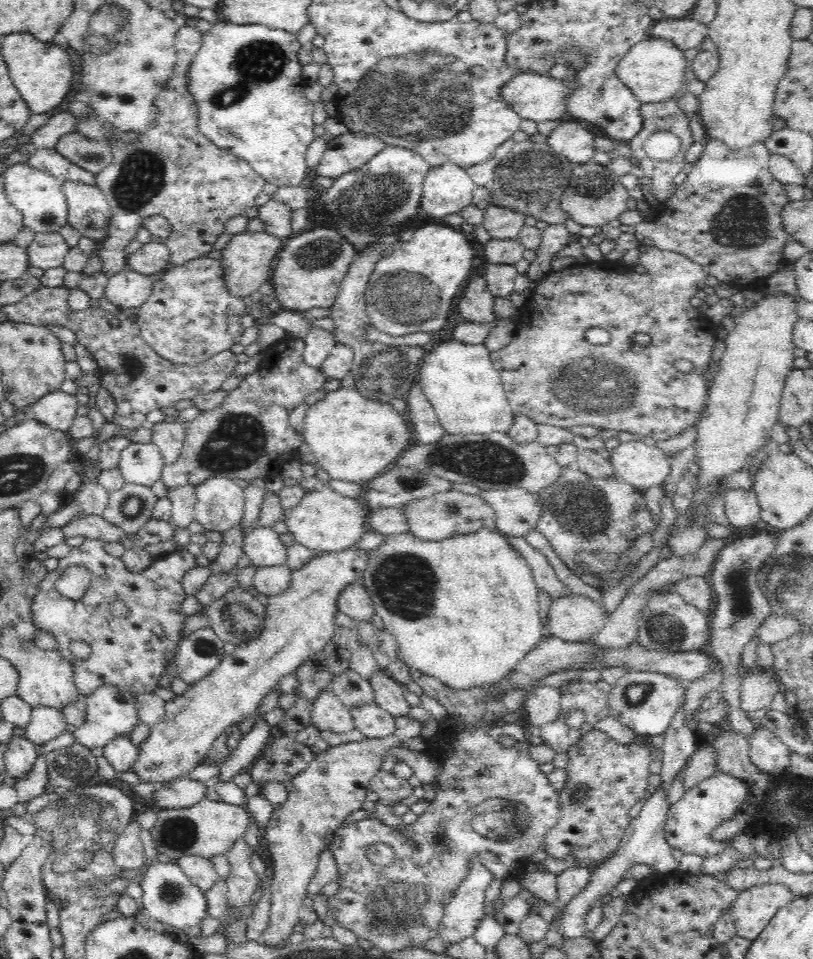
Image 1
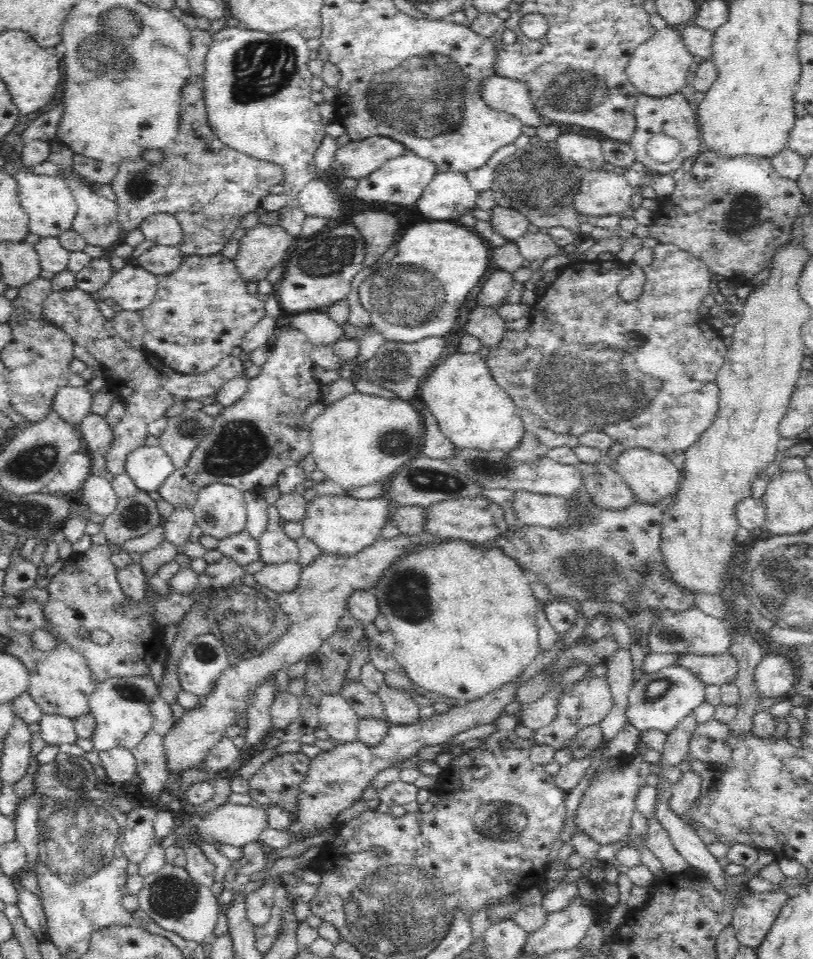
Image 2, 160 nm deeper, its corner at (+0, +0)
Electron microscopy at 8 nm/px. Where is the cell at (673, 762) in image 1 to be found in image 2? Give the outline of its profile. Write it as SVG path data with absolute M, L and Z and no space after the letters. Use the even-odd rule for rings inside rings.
M660 778L658 786L658 802L655 807L656 819L667 830L674 848L694 869L705 872L706 880L714 884L716 891L724 892L728 888L728 879L720 862L709 851L707 845L696 835L690 824L670 811L672 785L666 778Z

